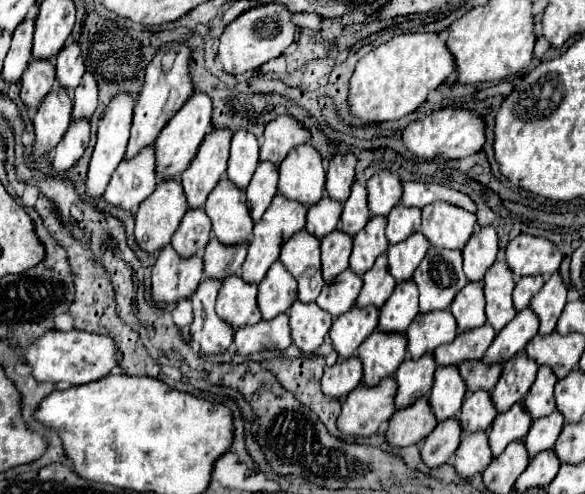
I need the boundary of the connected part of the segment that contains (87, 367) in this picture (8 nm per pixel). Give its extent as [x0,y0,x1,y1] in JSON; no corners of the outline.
[21,330,115,384]

